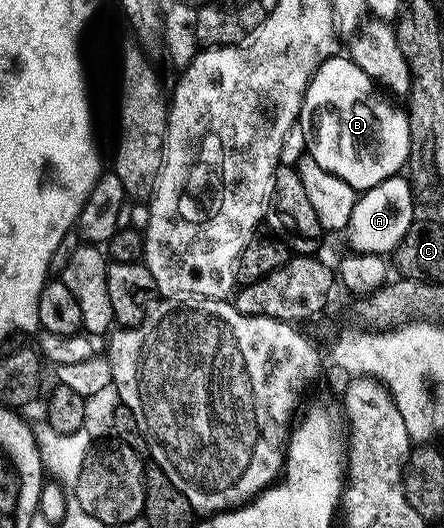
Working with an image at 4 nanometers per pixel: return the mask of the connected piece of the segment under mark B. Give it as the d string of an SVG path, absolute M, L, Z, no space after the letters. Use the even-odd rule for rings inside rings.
M335 54L314 71L314 77L302 97L301 123L311 124L314 133L308 136L308 154L324 166L336 178L344 178L348 186L359 193L369 190L388 178L399 175L407 167L410 158L410 118L405 111L393 108L387 97L376 87L372 78L356 66L356 62L346 54Z

